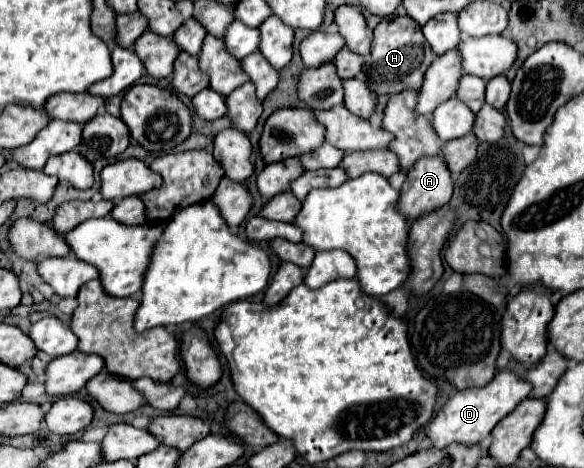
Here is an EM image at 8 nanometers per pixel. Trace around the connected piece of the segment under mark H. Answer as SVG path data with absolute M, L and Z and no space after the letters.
M396 16L392 20L382 20L374 28L374 44L372 44L372 56L370 66L366 68L368 74L368 86L374 90L374 94L398 94L404 88L420 88L424 74L428 66L432 64L434 54L430 44L426 42L422 34L422 26L414 22L408 16Z

